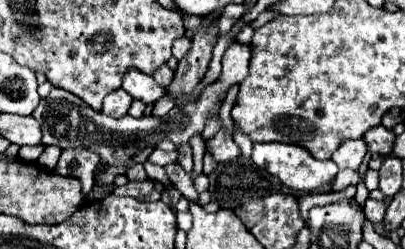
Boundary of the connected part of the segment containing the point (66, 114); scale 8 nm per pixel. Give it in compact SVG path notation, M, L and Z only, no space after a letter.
M233 43L225 51L225 55L221 59L221 63L223 63L221 77L203 91L203 95L199 97L199 101L189 103L183 109L181 107L175 107L163 119L157 119L157 117L139 117L139 119L133 119L131 115L125 115L125 117L115 119L115 117L109 117L109 115L91 111L91 107L87 103L83 103L79 97L75 97L69 91L51 89L51 93L33 111L33 117L41 125L43 145L45 147L47 145L55 145L55 147L61 147L61 149L67 149L67 147L91 149L93 153L97 153L109 165L129 163L129 171L127 171L129 181L145 181L143 165L131 165L131 157L139 149L147 147L149 143L159 143L163 139L169 139L175 145L181 145L181 143L189 143L189 139L195 133L201 133L203 127L205 127L205 121L207 121L209 113L211 111L217 111L221 107L221 95L225 95L233 83L241 83L247 77L249 55L251 55L251 45Z

